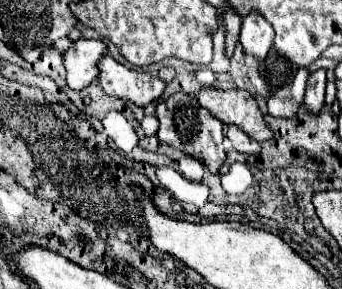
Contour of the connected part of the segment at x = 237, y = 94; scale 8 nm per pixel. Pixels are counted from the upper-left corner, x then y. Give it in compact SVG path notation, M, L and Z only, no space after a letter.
M203 88L197 100L223 124L235 124L257 142L273 140L271 128L265 124L257 100L247 90Z

